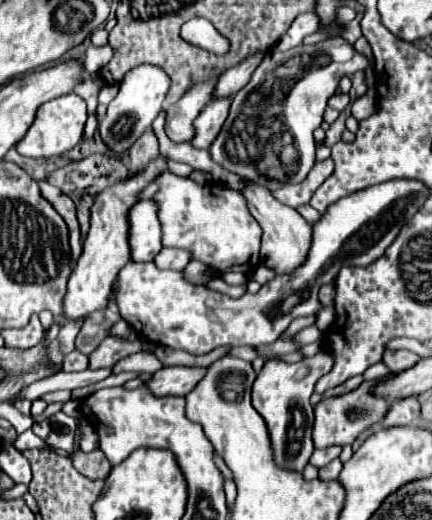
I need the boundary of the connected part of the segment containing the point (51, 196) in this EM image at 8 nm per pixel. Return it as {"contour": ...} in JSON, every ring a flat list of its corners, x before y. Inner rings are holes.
{"contour":[[38,180,40,186,40,194,56,208,56,212,64,218,66,226,68,226,68,240,70,240,70,260,76,262,82,250,80,244,80,230,78,230,78,220,76,220,76,208,74,202,58,188,54,188,52,184,48,184,46,180]]}

